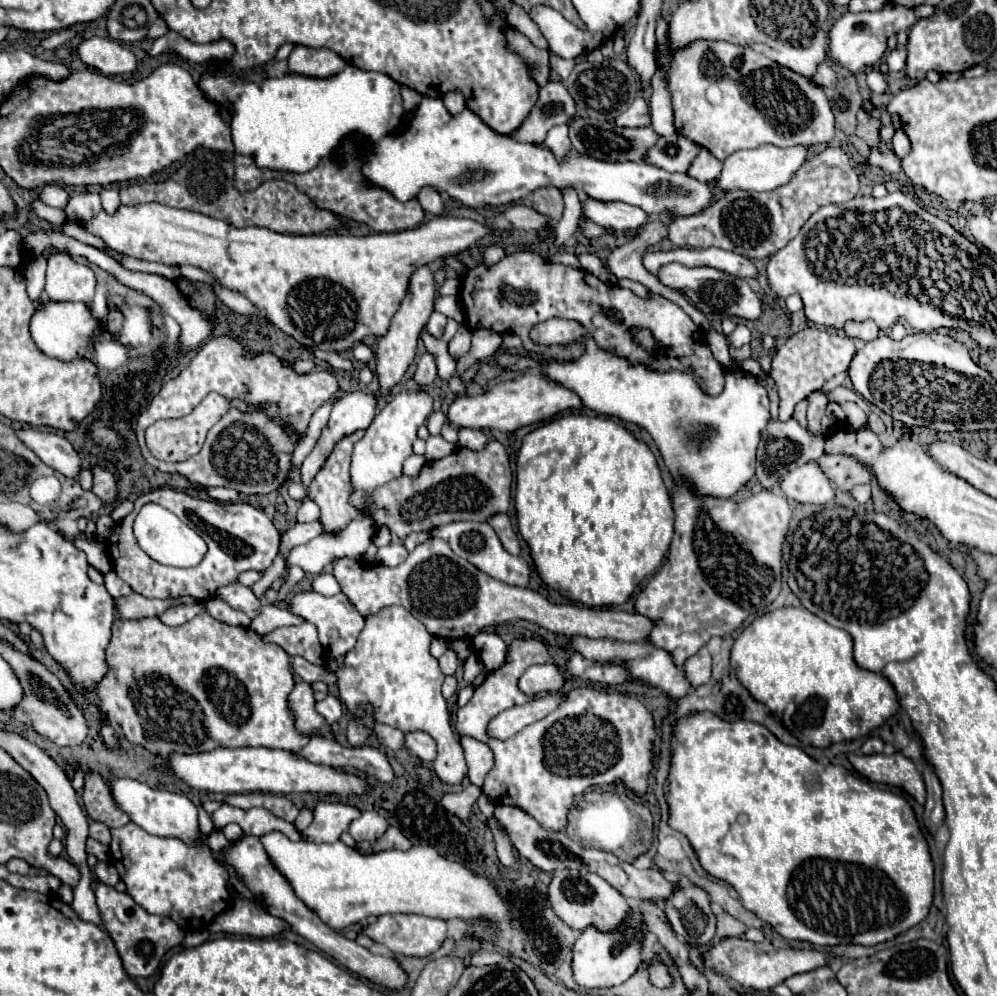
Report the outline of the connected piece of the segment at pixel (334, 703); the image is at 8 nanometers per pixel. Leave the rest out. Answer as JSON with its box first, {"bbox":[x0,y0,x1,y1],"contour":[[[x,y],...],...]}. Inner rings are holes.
{"bbox":[316,697,342,723],"contour":[[[326,697],[324,701],[318,701],[316,703],[316,711],[320,715],[324,715],[328,723],[334,723],[342,715],[342,703],[338,699],[334,699],[334,697]]]}

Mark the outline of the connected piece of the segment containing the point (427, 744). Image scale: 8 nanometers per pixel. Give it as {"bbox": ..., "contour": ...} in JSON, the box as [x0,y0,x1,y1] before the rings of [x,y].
{"bbox":[404,731,436,761],"contour":[[[412,731],[404,735],[404,747],[412,757],[418,757],[422,761],[434,761],[436,759],[436,741],[422,731]]]}

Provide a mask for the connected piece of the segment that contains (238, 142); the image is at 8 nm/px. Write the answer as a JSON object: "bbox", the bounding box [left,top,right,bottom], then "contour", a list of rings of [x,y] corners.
{"bbox":[200,65,404,173],"contour":[[[348,65],[342,73],[330,79],[312,79],[294,73],[286,73],[278,79],[264,79],[262,83],[244,83],[234,73],[218,73],[218,75],[202,75],[200,89],[208,99],[232,107],[232,139],[236,153],[254,157],[258,167],[274,169],[274,171],[292,171],[306,173],[318,165],[320,159],[334,155],[342,137],[350,133],[364,135],[370,141],[380,141],[390,135],[392,129],[404,117],[400,85],[384,73],[360,71],[358,67]]]}

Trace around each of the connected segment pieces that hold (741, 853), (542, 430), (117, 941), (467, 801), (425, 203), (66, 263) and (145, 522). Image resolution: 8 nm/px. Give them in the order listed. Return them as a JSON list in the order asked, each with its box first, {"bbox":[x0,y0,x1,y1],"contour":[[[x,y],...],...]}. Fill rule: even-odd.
[{"bbox":[666,711,934,947],"contour":[[[712,711],[690,713],[678,719],[672,725],[670,771],[668,771],[666,783],[668,783],[666,801],[670,809],[668,825],[688,837],[706,873],[730,883],[736,889],[742,905],[752,913],[756,913],[762,921],[772,925],[774,931],[778,931],[782,937],[808,941],[812,945],[822,945],[822,947],[840,945],[840,943],[876,945],[876,943],[894,939],[906,929],[918,925],[928,915],[928,909],[932,905],[932,893],[934,893],[934,867],[932,867],[928,843],[924,839],[924,833],[908,801],[888,789],[878,789],[870,785],[868,781],[846,771],[842,765],[832,765],[832,763],[822,765],[814,761],[800,747],[784,745],[782,741],[778,741],[764,725],[744,721],[744,719],[736,723],[728,723],[728,721],[722,721],[718,715],[712,715]]]},{"bbox":[514,413,674,609],"contour":[[[570,413],[570,415],[560,415],[560,417],[552,419],[550,423],[528,433],[524,437],[522,447],[518,451],[518,457],[516,457],[516,495],[514,495],[514,501],[516,501],[516,515],[518,515],[518,531],[530,547],[530,557],[532,557],[542,581],[548,587],[552,587],[554,591],[570,597],[574,603],[582,603],[582,605],[596,607],[596,609],[626,603],[630,599],[630,595],[636,591],[636,587],[642,581],[646,581],[648,577],[652,577],[662,567],[662,561],[668,553],[668,547],[670,547],[670,541],[674,535],[674,511],[670,505],[670,495],[668,495],[668,489],[662,481],[660,469],[656,465],[652,451],[648,449],[648,445],[634,439],[634,435],[630,431],[626,431],[620,423],[616,423],[612,419]]]},{"bbox":[94,883,184,979],"contour":[[[98,883],[94,895],[96,895],[98,909],[100,909],[102,925],[118,949],[118,955],[124,963],[124,971],[132,979],[134,977],[152,977],[158,971],[166,951],[184,941],[184,931],[172,919],[162,917],[162,915],[150,915],[148,911],[144,911],[144,907],[134,903],[134,899],[130,895],[120,895],[114,887],[108,887],[104,883]],[[144,945],[152,945],[152,951],[146,953],[142,949]]]},{"bbox":[442,783,482,821],"contour":[[[470,783],[462,793],[446,793],[446,795],[442,797],[442,805],[444,805],[450,813],[454,813],[458,819],[466,821],[466,817],[472,813],[472,803],[478,801],[480,793],[482,793],[480,787],[476,787],[476,785]]]},{"bbox":[418,187,444,215],"contour":[[[422,187],[420,193],[418,193],[418,201],[422,205],[424,211],[432,213],[432,215],[442,215],[444,213],[444,203],[442,203],[442,197],[436,189],[432,187]]]},{"bbox":[46,253,94,307],"contour":[[[54,253],[48,259],[46,269],[46,293],[56,303],[76,301],[76,303],[88,303],[92,307],[94,299],[94,273],[90,267],[72,261],[66,253]]]},{"bbox":[134,503,208,567],"contour":[[[148,503],[140,509],[134,521],[134,535],[142,551],[146,551],[154,561],[170,567],[196,567],[208,551],[204,539],[194,529],[182,523],[172,511],[156,503]]]}]

